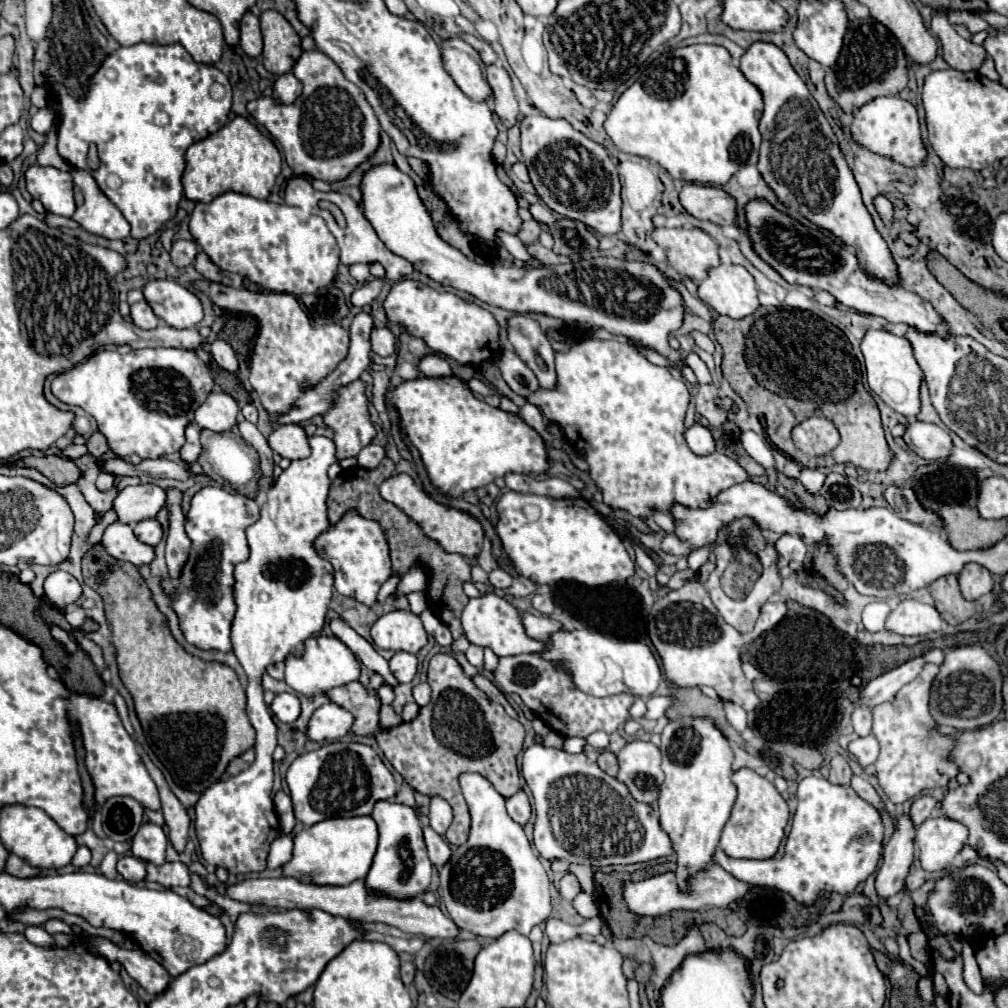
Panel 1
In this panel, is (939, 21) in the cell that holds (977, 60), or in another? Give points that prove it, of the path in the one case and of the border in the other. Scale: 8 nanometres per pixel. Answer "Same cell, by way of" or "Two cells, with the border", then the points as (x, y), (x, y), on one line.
Same cell, by way of (962, 59)

